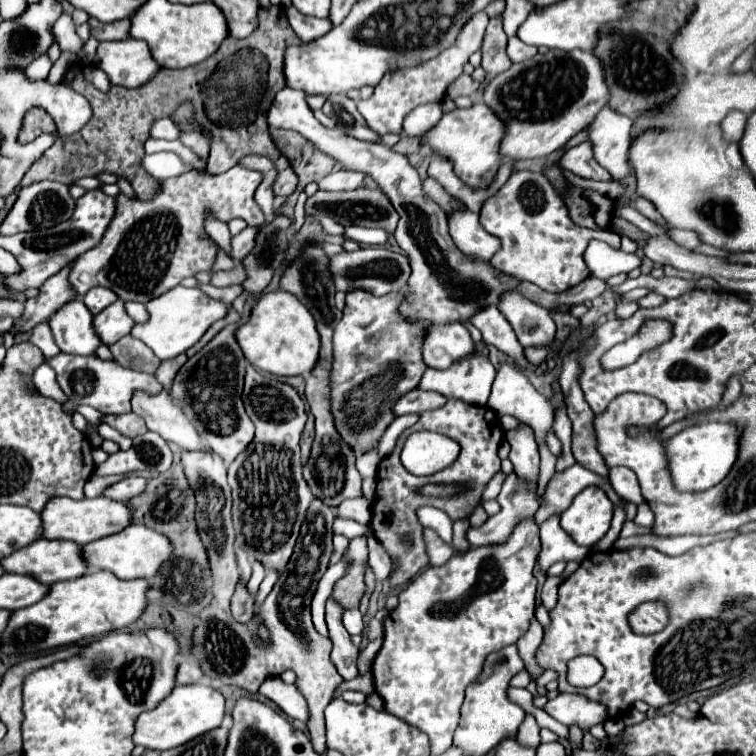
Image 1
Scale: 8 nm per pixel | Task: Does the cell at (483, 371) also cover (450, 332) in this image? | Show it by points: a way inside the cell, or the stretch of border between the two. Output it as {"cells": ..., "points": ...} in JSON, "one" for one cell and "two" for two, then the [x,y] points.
{"cells":"two","points":[[428,368],[434,369],[436,367],[451,366],[453,363],[459,362],[475,352]]}

